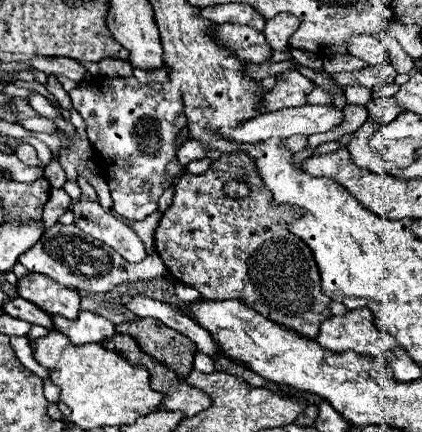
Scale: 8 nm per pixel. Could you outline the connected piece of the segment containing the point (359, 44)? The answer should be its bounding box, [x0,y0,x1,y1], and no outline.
[348,35,390,65]

